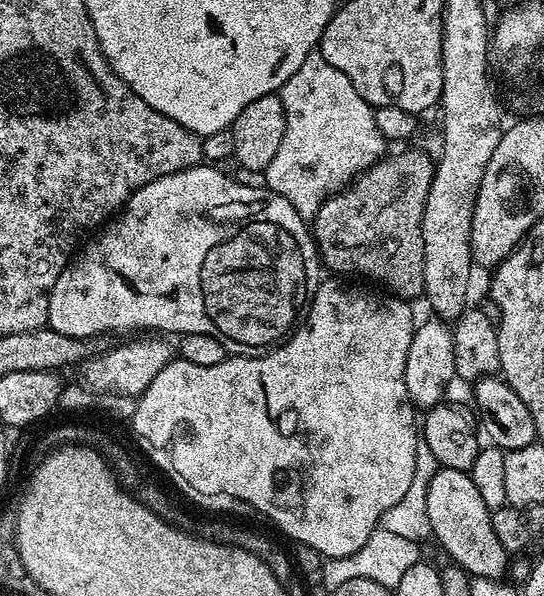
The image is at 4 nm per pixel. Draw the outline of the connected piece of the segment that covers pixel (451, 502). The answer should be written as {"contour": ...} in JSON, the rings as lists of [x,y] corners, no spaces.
{"contour":[[[439,468],[428,486],[428,518],[431,535],[446,549],[453,565],[475,578],[501,579],[508,570],[508,551],[503,535],[494,527],[492,511],[485,506],[480,491],[467,471]]]}

